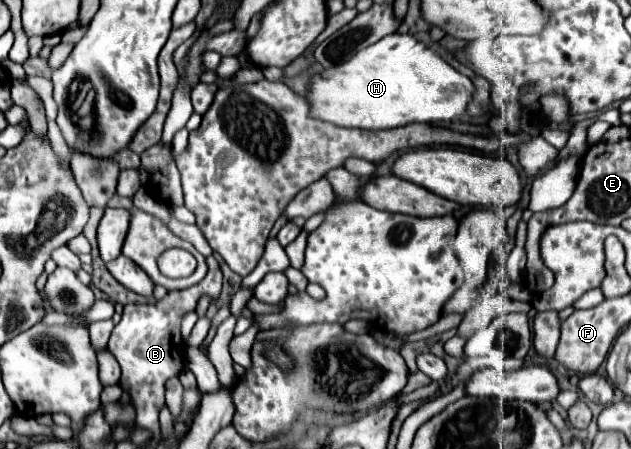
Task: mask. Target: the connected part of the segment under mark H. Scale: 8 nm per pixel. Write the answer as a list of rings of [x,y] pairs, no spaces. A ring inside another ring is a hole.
[[[388,34],[384,36],[382,40],[378,40],[376,44],[364,48],[362,52],[354,54],[350,60],[338,64],[336,68],[328,68],[324,70],[322,74],[314,76],[312,78],[312,84],[310,84],[310,92],[308,92],[308,100],[312,104],[312,116],[320,116],[320,120],[326,120],[326,122],[332,122],[332,124],[338,124],[338,126],[346,126],[346,128],[364,128],[364,130],[384,130],[384,128],[398,128],[398,126],[406,126],[406,124],[412,124],[412,122],[426,122],[426,124],[432,124],[432,122],[452,122],[456,118],[460,118],[460,114],[466,112],[468,108],[468,102],[472,100],[476,92],[476,86],[474,82],[464,76],[462,72],[458,72],[456,68],[452,68],[438,52],[434,52],[432,48],[428,48],[424,42],[416,40],[412,34]]]

